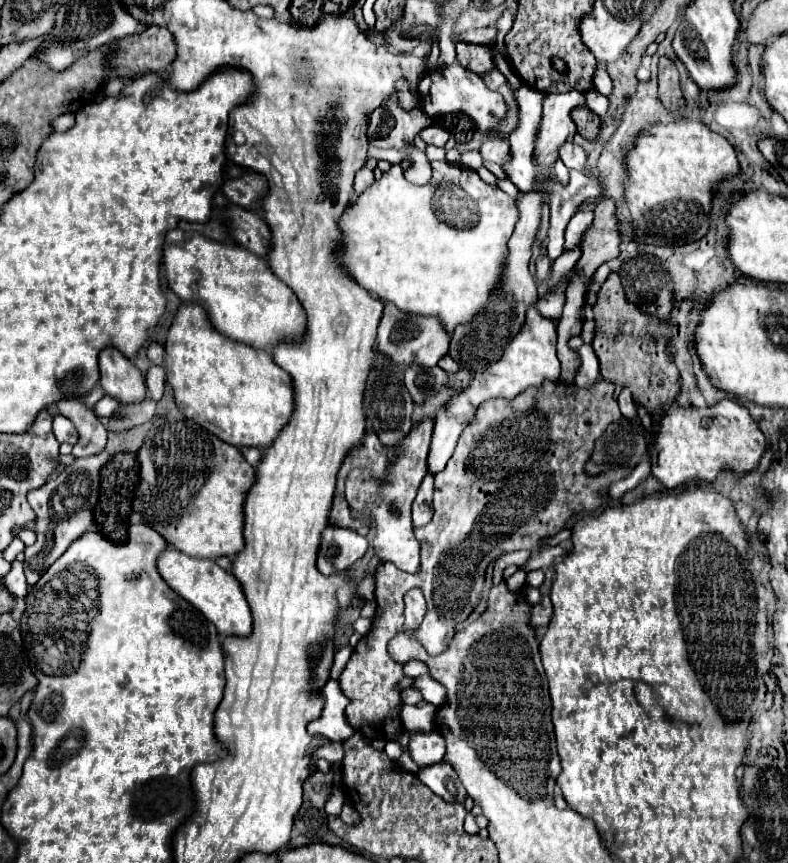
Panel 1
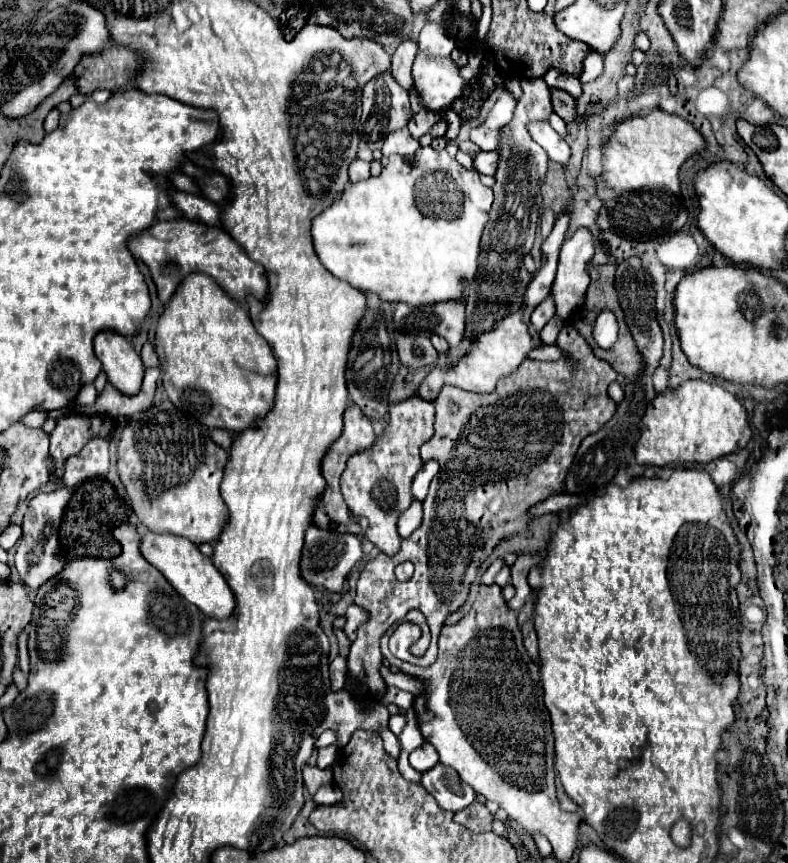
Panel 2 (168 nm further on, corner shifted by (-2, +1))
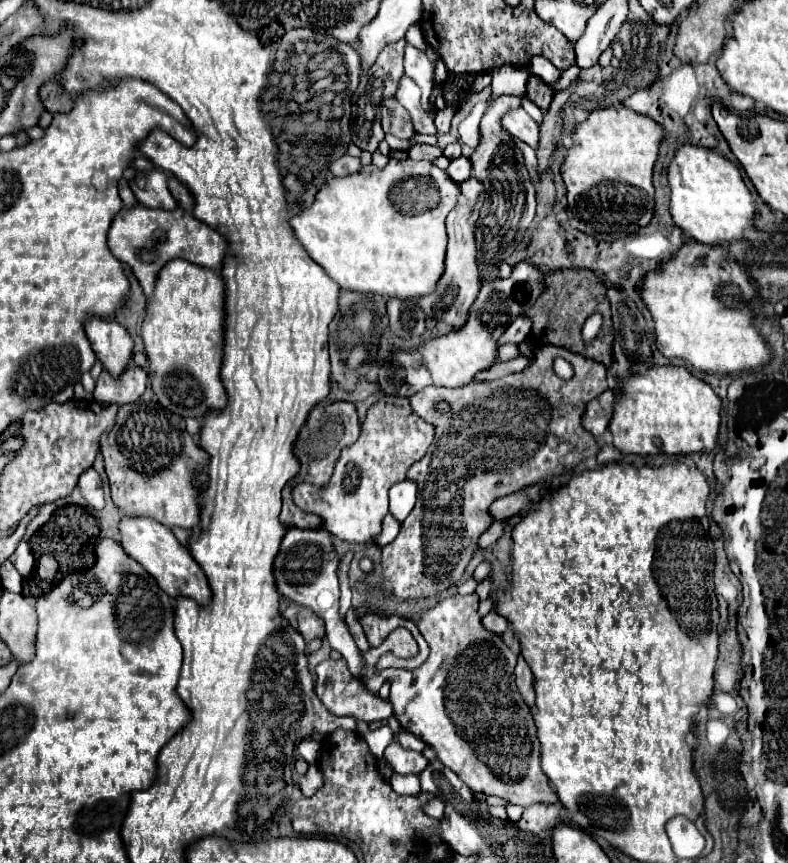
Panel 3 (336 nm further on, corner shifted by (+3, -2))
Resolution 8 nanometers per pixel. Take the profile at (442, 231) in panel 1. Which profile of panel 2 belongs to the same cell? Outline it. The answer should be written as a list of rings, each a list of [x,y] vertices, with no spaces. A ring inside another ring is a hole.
[[[421,146],[413,154],[413,162],[393,154],[379,176],[347,186],[343,196],[315,218],[311,236],[321,264],[339,280],[363,292],[373,292],[385,302],[427,306],[459,300],[463,298],[465,286],[475,282],[481,236],[491,206],[493,190],[481,184],[477,172],[463,168],[445,150],[439,152],[431,146]]]

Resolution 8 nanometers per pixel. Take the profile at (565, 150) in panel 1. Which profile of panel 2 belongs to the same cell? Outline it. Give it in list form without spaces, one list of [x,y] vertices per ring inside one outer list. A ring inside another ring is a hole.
[[[529,122],[527,128],[533,140],[547,152],[549,160],[559,164],[569,164],[569,158],[571,158],[569,144],[547,122]]]

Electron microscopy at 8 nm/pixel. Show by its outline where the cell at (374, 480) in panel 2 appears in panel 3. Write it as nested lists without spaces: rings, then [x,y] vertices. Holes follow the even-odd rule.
[[[382,395],[366,413],[366,419],[362,421],[362,427],[360,427],[360,437],[354,445],[346,447],[340,455],[340,459],[336,461],[336,467],[334,467],[334,473],[332,473],[332,481],[328,481],[328,485],[324,487],[316,487],[316,485],[310,485],[310,483],[300,483],[294,487],[292,491],[292,497],[294,497],[294,503],[302,509],[302,511],[308,511],[308,513],[314,513],[322,519],[322,527],[326,531],[330,531],[334,537],[338,539],[344,539],[344,541],[350,541],[350,543],[366,543],[366,541],[372,541],[380,529],[382,529],[382,519],[384,515],[388,513],[388,489],[406,479],[406,469],[420,461],[428,447],[432,445],[434,441],[434,427],[424,423],[410,407],[408,399],[406,397],[388,397],[388,395]]]

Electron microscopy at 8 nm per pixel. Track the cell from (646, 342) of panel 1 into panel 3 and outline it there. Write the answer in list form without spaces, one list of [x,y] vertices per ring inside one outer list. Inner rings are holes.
[[[576,267],[556,269],[544,275],[544,283],[546,283],[546,289],[538,297],[538,301],[534,303],[534,307],[530,307],[524,313],[524,317],[532,321],[532,331],[530,331],[532,343],[566,347],[584,357],[592,357],[598,363],[604,363],[608,367],[612,361],[610,345],[612,345],[614,333],[612,333],[612,321],[610,321],[610,303],[606,299],[606,287],[598,279],[598,275],[588,269],[576,269]],[[594,313],[600,313],[604,323],[602,323],[600,333],[590,343],[586,343],[582,339],[582,327],[584,327],[586,317]]]

